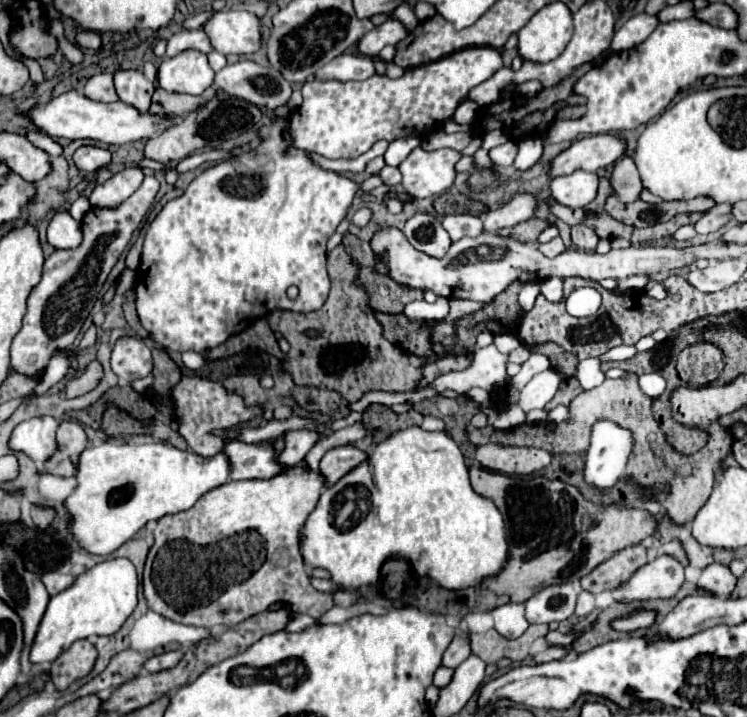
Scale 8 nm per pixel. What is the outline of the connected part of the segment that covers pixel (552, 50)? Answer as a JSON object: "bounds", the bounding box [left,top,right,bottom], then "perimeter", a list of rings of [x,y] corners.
{"bounds":[518,2,572,62],"perimeter":[[[552,2],[518,32],[518,56],[524,62],[552,62],[572,38],[572,14],[566,4]]]}

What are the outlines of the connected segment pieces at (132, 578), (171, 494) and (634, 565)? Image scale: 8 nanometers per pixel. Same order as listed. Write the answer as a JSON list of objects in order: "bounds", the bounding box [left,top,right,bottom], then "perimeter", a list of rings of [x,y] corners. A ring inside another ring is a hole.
[{"bounds":[30,558,138,664],"perimeter":[[[128,558],[104,560],[86,572],[82,572],[72,586],[50,598],[46,614],[40,622],[30,660],[34,664],[56,660],[76,640],[84,640],[92,634],[112,636],[120,630],[124,620],[138,604],[138,574]]]},{"bounds":[64,440,230,556],"perimeter":[[[104,440],[100,446],[90,444],[78,460],[78,486],[64,500],[72,516],[70,532],[86,552],[106,556],[132,540],[146,522],[192,508],[202,494],[228,480],[230,474],[224,452],[202,458],[162,440]]]},{"bounds":[582,544,648,594],"perimeter":[[[644,544],[628,546],[616,552],[610,560],[596,566],[590,574],[582,578],[582,588],[600,594],[604,590],[618,588],[630,580],[630,576],[648,562],[648,548]]]}]

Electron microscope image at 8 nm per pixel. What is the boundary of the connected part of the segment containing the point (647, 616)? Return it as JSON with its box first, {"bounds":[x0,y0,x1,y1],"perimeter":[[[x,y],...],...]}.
{"bounds":[610,608,658,634],"perimeter":[[[640,608],[640,610],[630,612],[626,618],[614,618],[614,620],[610,622],[610,626],[612,626],[612,630],[616,630],[616,632],[630,634],[630,632],[640,630],[640,628],[654,628],[654,626],[658,626],[658,622],[656,622],[656,612],[654,612],[654,610],[644,610],[644,608]]]}

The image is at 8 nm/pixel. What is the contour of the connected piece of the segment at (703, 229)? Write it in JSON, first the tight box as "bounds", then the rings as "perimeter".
{"bounds":[696,204,730,234],"perimeter":[[[716,204],[696,222],[698,234],[714,234],[730,222],[730,204]]]}

